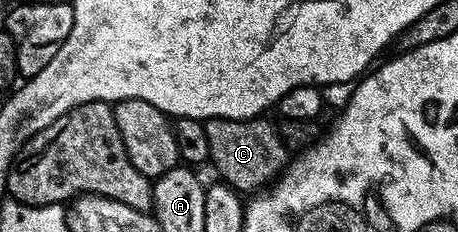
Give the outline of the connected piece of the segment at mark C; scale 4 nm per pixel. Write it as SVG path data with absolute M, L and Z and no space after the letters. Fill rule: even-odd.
M211 117L205 121L210 164L238 192L247 193L266 186L288 162L289 154L280 135L265 120L263 117L249 121Z

